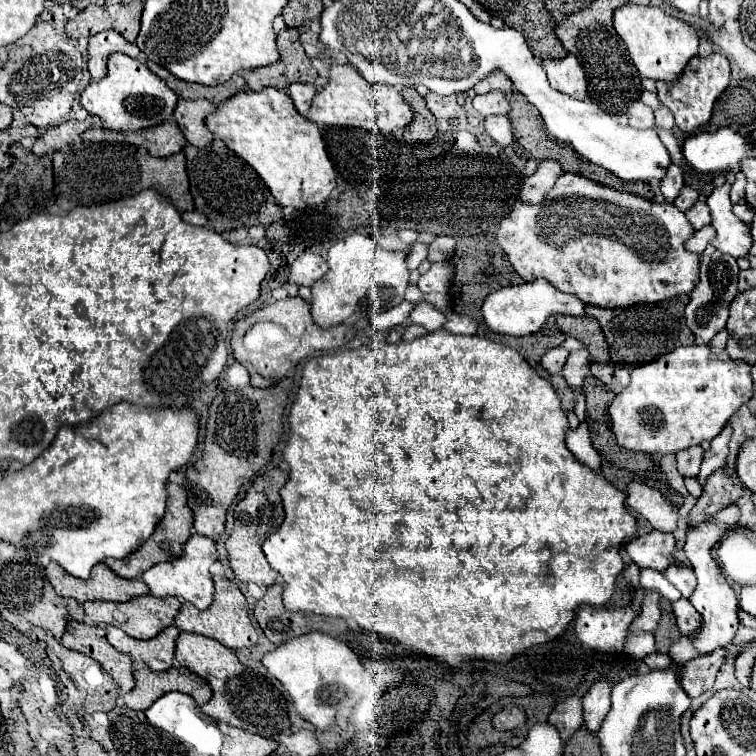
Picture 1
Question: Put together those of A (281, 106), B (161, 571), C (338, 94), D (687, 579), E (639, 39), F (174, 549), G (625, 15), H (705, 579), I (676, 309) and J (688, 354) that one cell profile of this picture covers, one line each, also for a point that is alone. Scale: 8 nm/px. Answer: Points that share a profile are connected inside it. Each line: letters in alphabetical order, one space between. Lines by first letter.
A
B
C
D
E G
F
H
I
J

